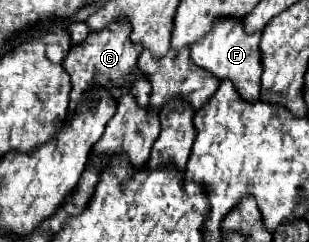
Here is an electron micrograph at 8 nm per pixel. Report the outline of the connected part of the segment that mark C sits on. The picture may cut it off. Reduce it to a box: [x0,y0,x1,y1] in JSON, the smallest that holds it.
[64,22,150,114]

